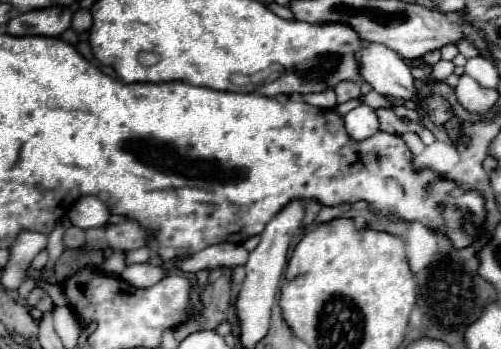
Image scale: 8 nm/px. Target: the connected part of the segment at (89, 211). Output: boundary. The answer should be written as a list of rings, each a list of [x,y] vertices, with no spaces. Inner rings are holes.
[[[81,196],[69,210],[71,224],[77,228],[83,228],[83,230],[105,226],[109,216],[111,216],[111,212],[109,212],[107,204],[97,196]]]

